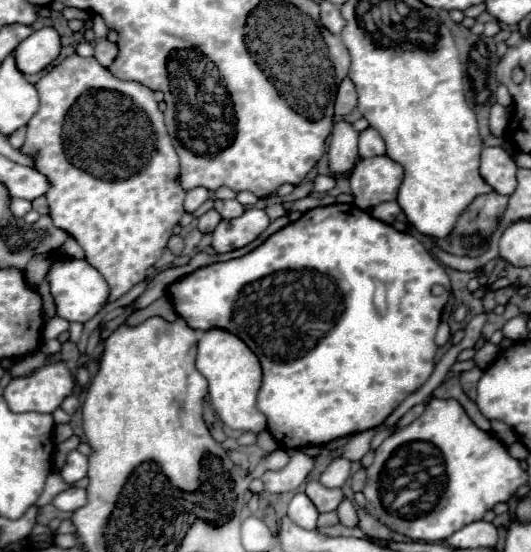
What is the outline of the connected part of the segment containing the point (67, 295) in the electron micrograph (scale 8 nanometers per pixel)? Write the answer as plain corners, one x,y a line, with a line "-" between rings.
57,258
47,270
47,282
55,302
55,314
69,322
87,322
89,318
93,318
105,304
109,292
103,276
99,276
99,272
91,268
91,264
87,264
85,260
75,258

